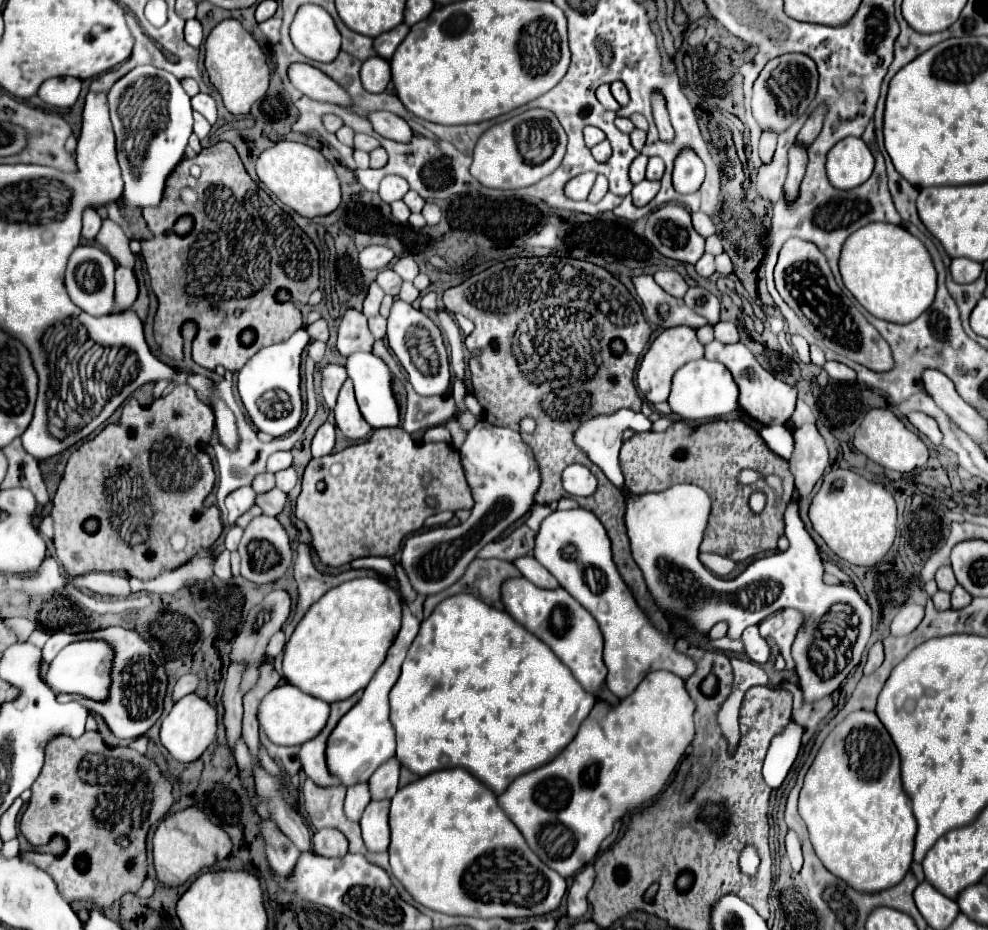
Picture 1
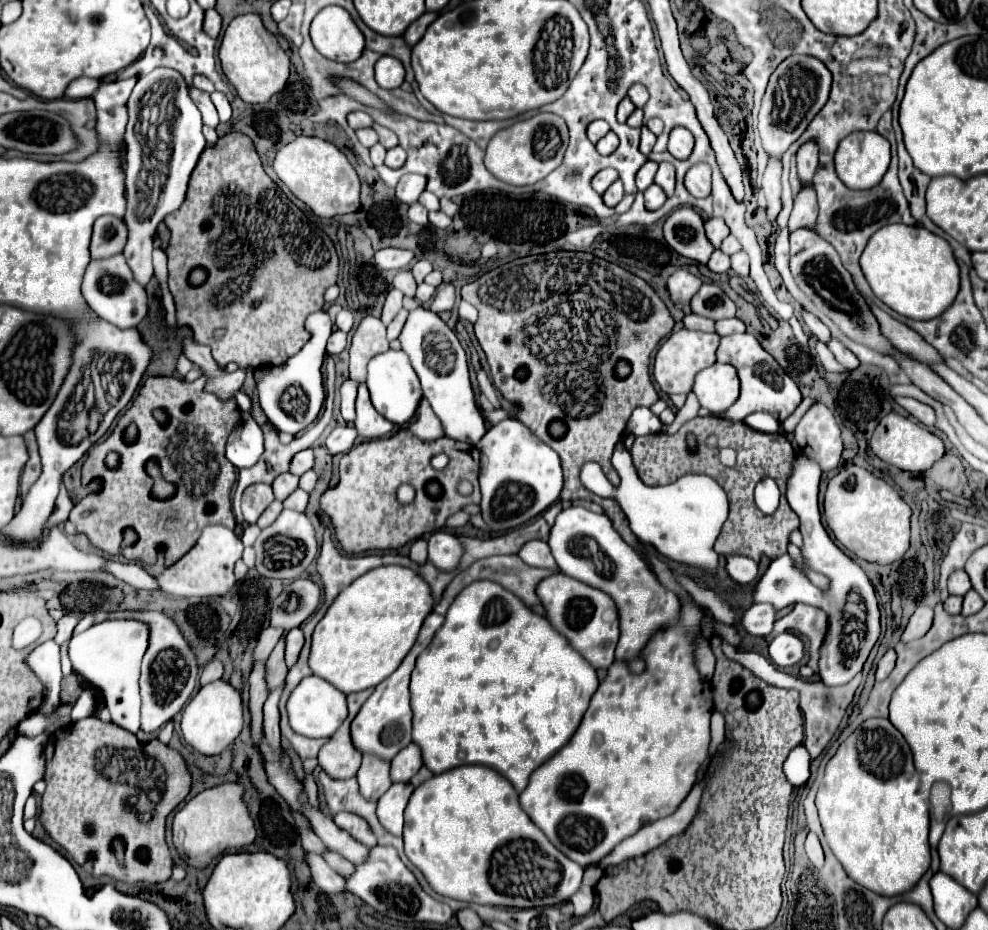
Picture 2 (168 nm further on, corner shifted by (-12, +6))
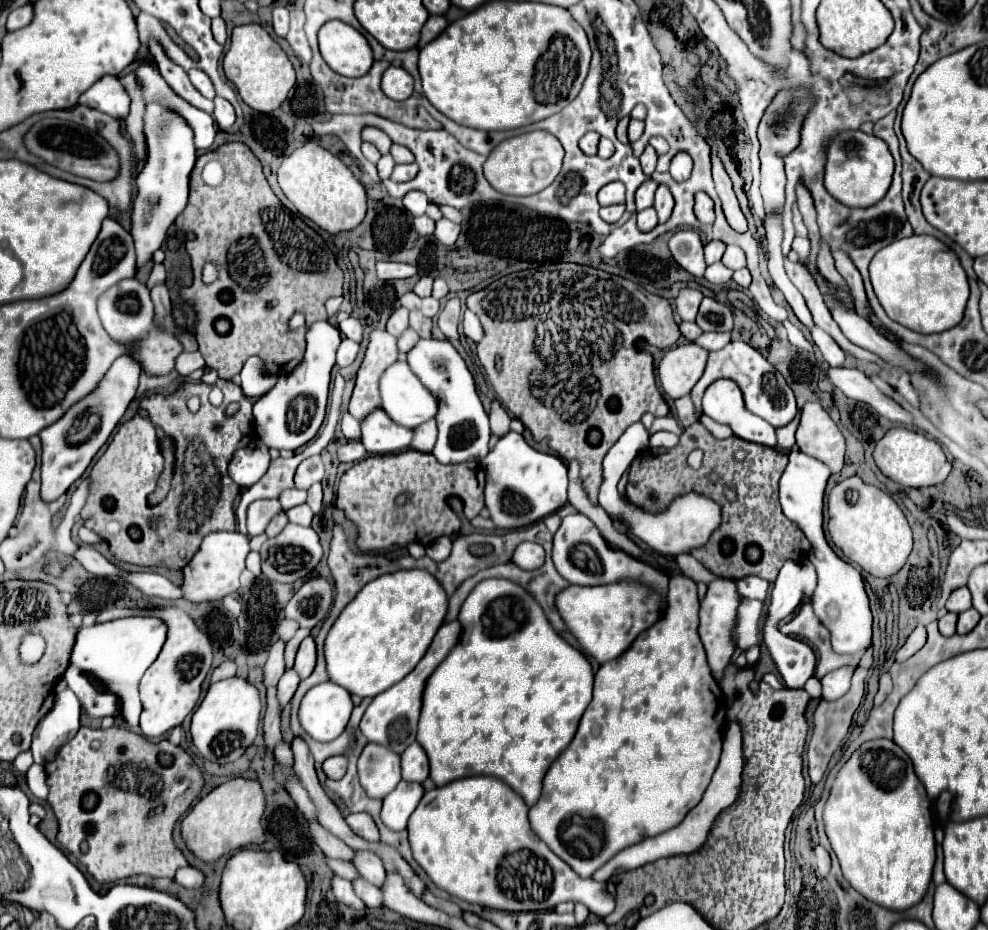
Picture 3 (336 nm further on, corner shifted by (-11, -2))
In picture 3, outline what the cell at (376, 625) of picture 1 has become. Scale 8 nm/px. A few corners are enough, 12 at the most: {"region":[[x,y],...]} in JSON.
{"region":[[373,579],[325,641],[329,679],[375,697],[421,661],[449,597]]}

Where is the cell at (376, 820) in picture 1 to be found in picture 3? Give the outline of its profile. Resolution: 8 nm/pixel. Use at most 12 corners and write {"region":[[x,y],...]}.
{"region":[[401,781],[385,799],[381,819],[401,831],[423,797],[419,783]]}

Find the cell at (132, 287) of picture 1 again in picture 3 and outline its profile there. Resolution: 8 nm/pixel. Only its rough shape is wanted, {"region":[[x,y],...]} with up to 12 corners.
{"region":[[147,105],[137,175],[137,267],[187,205],[197,159],[177,113]]}

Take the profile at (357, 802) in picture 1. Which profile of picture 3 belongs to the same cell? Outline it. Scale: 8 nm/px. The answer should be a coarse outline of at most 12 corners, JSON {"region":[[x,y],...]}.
{"region":[[367,743],[359,781],[383,799],[401,781],[401,755]]}

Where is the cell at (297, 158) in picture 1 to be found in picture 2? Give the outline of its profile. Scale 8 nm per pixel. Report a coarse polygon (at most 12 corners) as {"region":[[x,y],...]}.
{"region":[[300,135],[276,175],[318,217],[360,207],[360,179],[330,141]]}

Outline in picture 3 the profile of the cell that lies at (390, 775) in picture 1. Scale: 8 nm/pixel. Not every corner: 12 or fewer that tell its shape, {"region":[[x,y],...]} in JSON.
{"region":[[417,741],[405,749],[401,769],[405,781],[429,777],[427,753]]}

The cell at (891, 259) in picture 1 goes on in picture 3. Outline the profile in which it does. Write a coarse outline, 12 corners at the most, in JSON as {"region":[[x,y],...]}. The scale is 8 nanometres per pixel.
{"region":[[931,235],[869,265],[885,313],[919,333],[961,323],[969,283]]}

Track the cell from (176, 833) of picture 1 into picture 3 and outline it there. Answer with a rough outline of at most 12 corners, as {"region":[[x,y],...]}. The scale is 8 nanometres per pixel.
{"region":[[235,777],[189,811],[181,833],[195,857],[261,845],[265,793]]}

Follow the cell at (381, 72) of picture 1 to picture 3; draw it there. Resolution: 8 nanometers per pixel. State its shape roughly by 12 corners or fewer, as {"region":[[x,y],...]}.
{"region":[[403,67],[383,73],[381,89],[389,99],[405,101],[413,93],[413,77]]}

